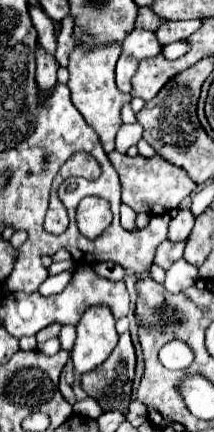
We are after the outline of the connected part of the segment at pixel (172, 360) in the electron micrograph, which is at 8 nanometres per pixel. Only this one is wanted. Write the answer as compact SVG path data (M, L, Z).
M174 339L160 349L160 361L168 369L186 369L194 361L194 353L186 341Z

